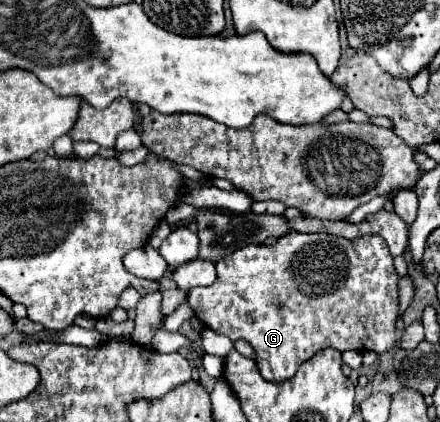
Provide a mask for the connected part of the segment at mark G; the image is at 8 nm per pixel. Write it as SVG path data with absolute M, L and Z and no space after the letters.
M289 231L281 239L277 239L277 243L271 245L271 247L267 247L267 245L249 245L249 247L237 249L231 255L219 259L217 261L217 281L213 285L209 285L209 287L195 287L195 289L191 289L187 293L187 299L189 299L191 309L195 311L195 317L203 325L211 327L217 333L227 335L231 341L245 339L253 347L255 357L257 357L255 363L257 363L261 375L267 381L287 381L287 379L291 379L297 373L299 363L305 363L317 351L327 349L327 347L333 347L333 349L337 349L341 353L343 351L357 351L357 353L375 351L379 355L389 351L389 349L393 349L395 343L397 343L397 335L395 335L397 305L399 305L397 283L399 283L399 277L397 277L397 273L393 269L393 257L389 253L389 247L387 247L385 239L381 239L379 235L365 235L365 237L349 241L349 239L343 239L343 237L337 237L337 235L329 235L329 233L297 233L297 231Z

